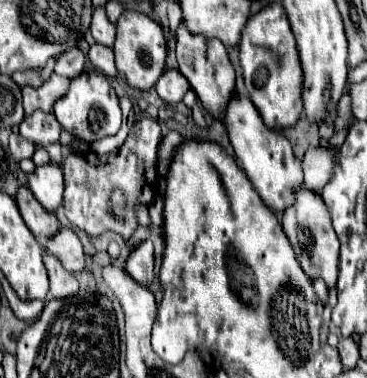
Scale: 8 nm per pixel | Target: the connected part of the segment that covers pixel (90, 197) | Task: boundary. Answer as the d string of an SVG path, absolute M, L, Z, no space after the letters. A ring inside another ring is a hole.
M140 119L130 129L128 139L124 145L108 155L96 155L96 153L82 153L82 155L70 155L64 163L64 209L68 221L86 231L88 235L102 235L104 231L120 233L122 237L130 239L134 229L138 227L134 205L136 203L148 203L156 193L156 151L160 141L160 125L156 119ZM120 187L126 205L124 205L124 219L116 219L108 213L108 195Z

